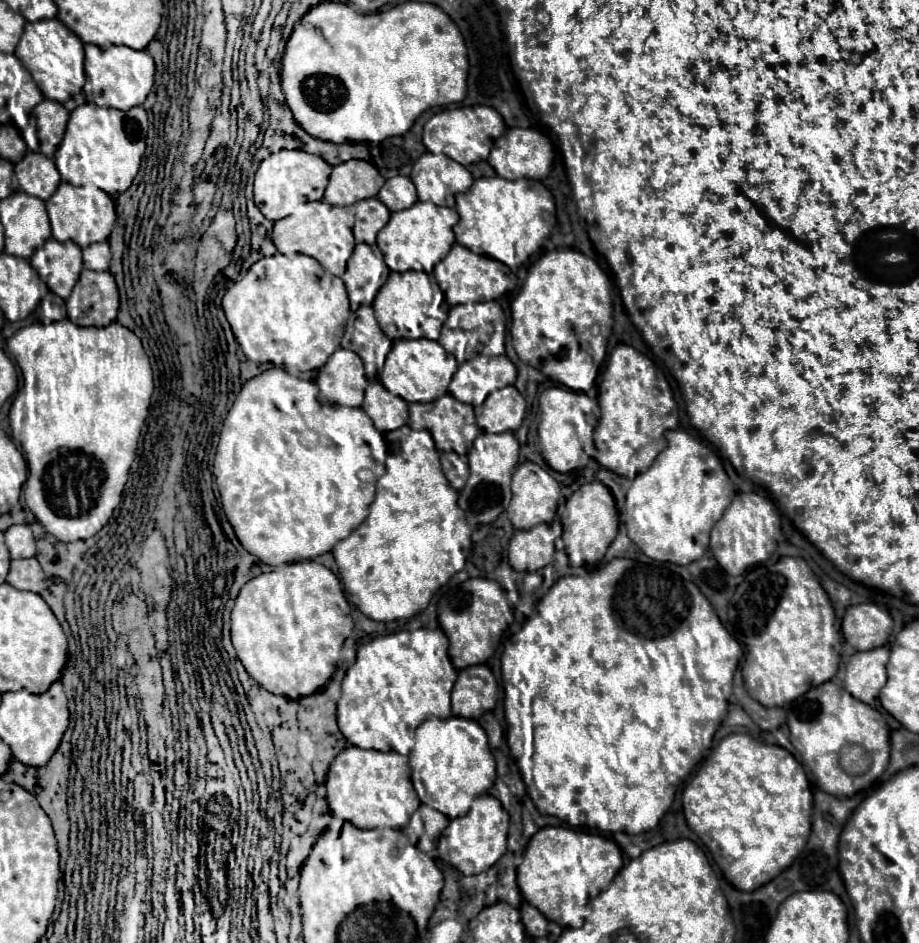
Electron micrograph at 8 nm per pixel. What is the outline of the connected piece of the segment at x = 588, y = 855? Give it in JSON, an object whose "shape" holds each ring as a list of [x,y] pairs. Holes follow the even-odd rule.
{"shape":[[[548,826],[540,829],[526,847],[524,861],[518,867],[518,887],[524,899],[548,921],[560,927],[580,927],[584,923],[586,905],[608,889],[622,865],[622,851],[614,841],[576,828]],[[572,909],[578,909],[574,917],[562,917],[572,913]]]}

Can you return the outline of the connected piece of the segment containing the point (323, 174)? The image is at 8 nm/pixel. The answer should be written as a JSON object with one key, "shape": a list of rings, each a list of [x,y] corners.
{"shape":[[[282,149],[278,153],[272,153],[268,159],[260,163],[254,179],[254,203],[258,205],[258,209],[266,219],[270,221],[284,219],[286,215],[292,213],[292,209],[298,203],[322,201],[330,173],[332,167],[326,161],[322,161],[322,157],[298,149],[296,151]]]}

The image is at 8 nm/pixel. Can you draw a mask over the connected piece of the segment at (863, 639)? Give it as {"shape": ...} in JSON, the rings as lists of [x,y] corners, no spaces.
{"shape":[[[874,603],[852,605],[842,619],[844,639],[858,651],[882,647],[892,633],[892,617]]]}

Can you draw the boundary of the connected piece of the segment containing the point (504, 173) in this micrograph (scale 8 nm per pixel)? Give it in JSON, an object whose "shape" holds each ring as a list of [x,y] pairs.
{"shape":[[[510,128],[496,143],[490,151],[488,163],[496,169],[496,173],[504,179],[538,179],[542,181],[550,173],[552,165],[552,143],[546,135],[531,128]]]}

